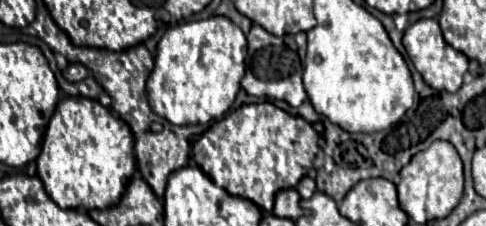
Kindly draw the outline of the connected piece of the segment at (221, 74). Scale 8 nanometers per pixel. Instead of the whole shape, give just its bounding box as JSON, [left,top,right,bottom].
[146,17,246,125]

